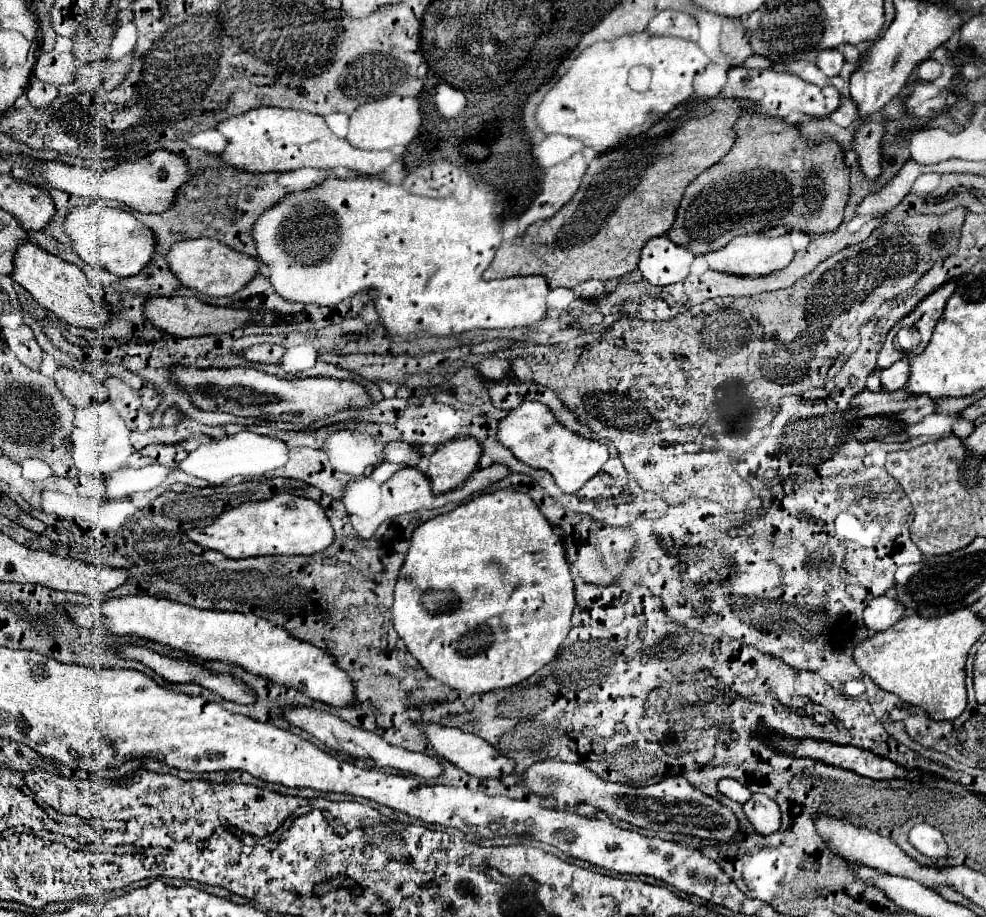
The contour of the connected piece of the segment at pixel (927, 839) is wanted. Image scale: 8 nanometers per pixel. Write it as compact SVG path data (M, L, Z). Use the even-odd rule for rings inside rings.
M918 824L910 830L910 844L924 856L930 858L944 858L948 854L948 844L944 840L944 834L930 826L930 824Z

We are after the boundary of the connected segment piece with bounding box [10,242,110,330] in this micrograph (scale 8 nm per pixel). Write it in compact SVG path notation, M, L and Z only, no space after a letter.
M32 242L20 244L20 250L16 252L14 258L14 272L10 276L20 286L24 286L42 308L52 310L60 320L72 326L102 330L110 322L110 304L106 302L102 286L100 284L92 286L88 276L78 266L48 254L38 244Z

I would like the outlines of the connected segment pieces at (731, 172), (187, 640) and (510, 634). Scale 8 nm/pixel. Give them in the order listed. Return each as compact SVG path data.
M750 112L742 114L734 128L738 132L738 140L732 150L686 188L676 222L668 232L676 244L690 248L694 256L702 256L722 248L734 236L754 234L766 228L788 226L790 230L814 236L834 232L842 224L844 208L850 196L850 166L846 164L846 156L834 138L824 136L820 142L814 142L804 138L796 124Z
M148 594L112 598L108 602L92 606L66 606L66 610L82 628L92 628L94 622L100 622L106 624L114 636L142 636L176 648L198 660L220 660L228 664L238 664L250 674L260 674L264 678L270 678L274 684L302 690L310 698L330 706L358 706L354 682L336 664L336 658L328 650L298 640L278 624L266 618L258 618L256 614L200 610Z
M498 490L480 494L414 530L392 614L398 636L432 678L466 694L482 694L514 686L546 666L568 636L574 606L574 580L562 540L528 494Z

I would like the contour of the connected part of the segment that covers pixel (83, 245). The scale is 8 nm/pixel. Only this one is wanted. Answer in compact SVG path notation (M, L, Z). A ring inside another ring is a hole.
M104 202L72 208L70 214L66 216L64 230L72 238L74 250L86 264L104 266L108 272L122 278L140 274L154 258L154 248L156 248L154 232L146 228L140 220L136 220L132 212L106 206Z

